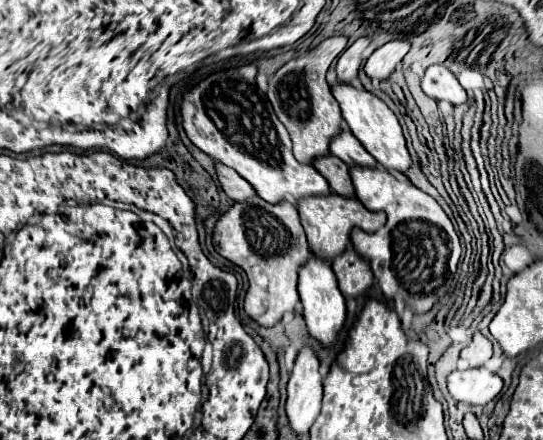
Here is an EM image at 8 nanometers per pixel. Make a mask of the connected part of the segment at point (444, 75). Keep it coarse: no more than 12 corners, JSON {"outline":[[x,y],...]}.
{"outline":[[431,65],[421,89],[453,105],[467,101],[465,89],[445,65]]}

